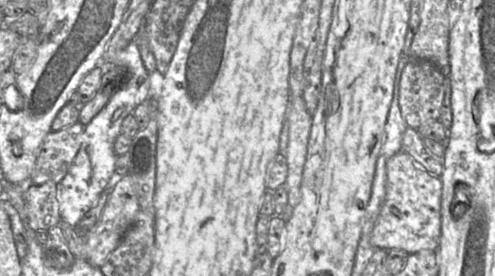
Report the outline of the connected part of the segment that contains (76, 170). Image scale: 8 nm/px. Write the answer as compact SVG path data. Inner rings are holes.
M133 39L115 58L115 65L126 66L131 77L128 83L109 99L104 108L84 128L83 141L65 177L57 184L61 220L75 227L95 205L108 184L115 180L117 155L114 141L121 134L123 120L150 97L150 73L143 65L140 50Z

